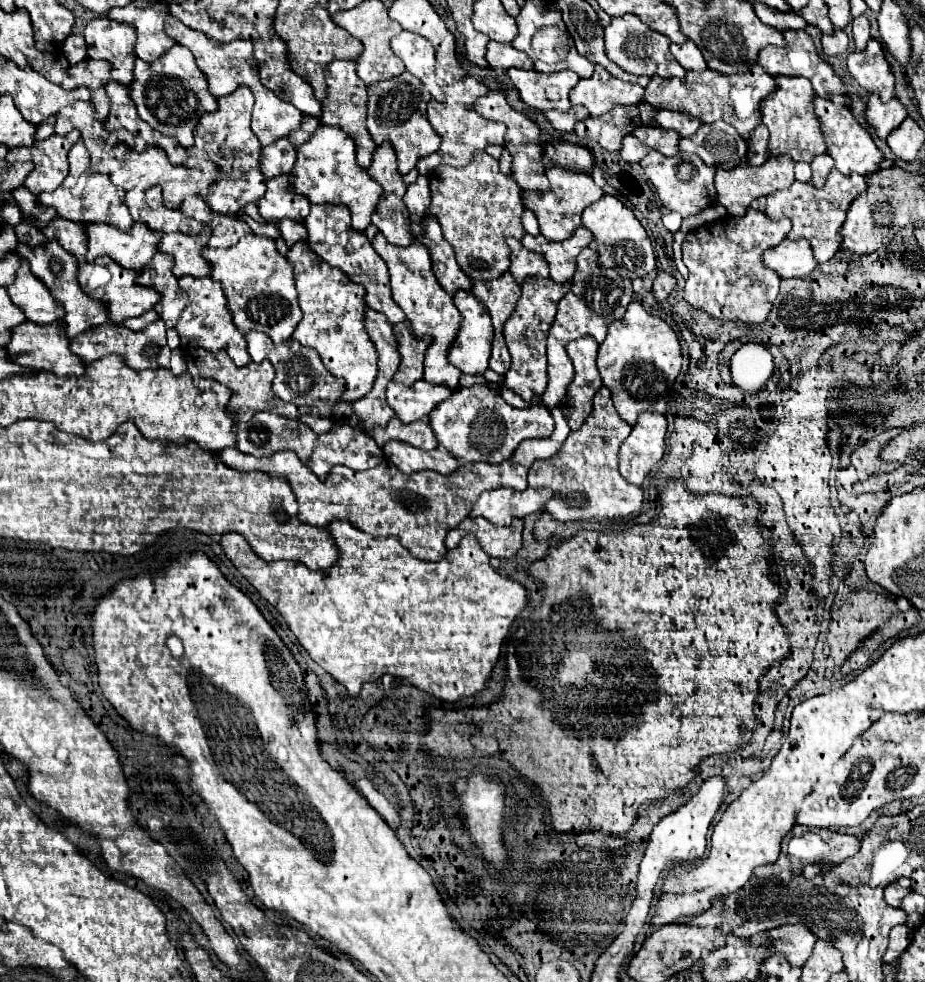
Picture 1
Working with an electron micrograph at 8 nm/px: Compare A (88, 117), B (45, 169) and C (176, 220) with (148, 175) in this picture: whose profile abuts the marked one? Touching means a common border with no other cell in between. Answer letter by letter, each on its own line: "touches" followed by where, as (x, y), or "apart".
A: touches (122, 162)
B: apart
C: touches (162, 195)

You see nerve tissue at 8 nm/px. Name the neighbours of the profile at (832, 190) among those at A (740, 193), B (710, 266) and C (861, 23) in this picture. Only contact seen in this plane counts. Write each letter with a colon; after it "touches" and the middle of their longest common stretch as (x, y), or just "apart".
A: touches (781, 189)
B: touches (778, 219)
C: apart

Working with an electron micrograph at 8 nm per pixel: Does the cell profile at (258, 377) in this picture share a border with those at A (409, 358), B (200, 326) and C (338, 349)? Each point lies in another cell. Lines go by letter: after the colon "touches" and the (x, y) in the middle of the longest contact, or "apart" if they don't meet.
A: apart
B: touches (236, 365)
C: apart

